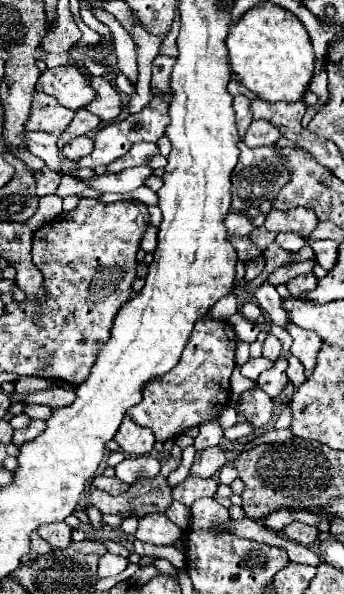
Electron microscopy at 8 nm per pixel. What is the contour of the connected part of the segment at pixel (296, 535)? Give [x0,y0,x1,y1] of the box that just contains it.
[284,522,318,546]

